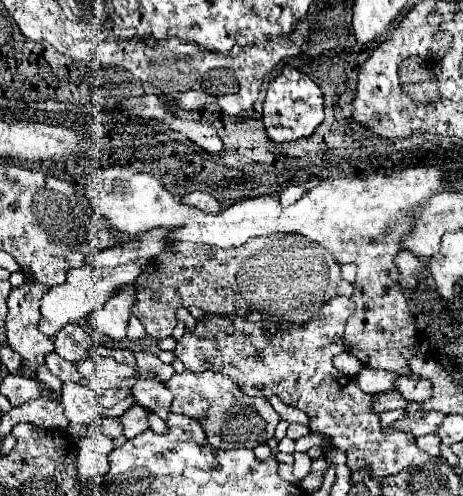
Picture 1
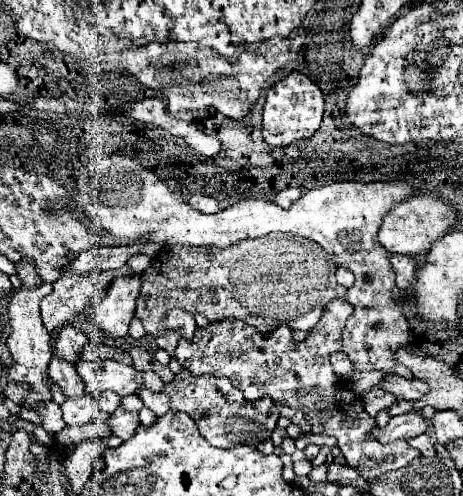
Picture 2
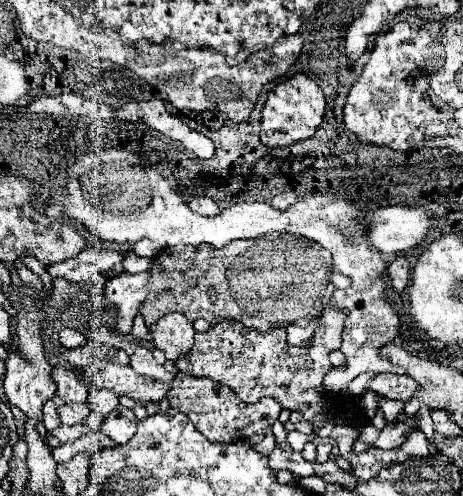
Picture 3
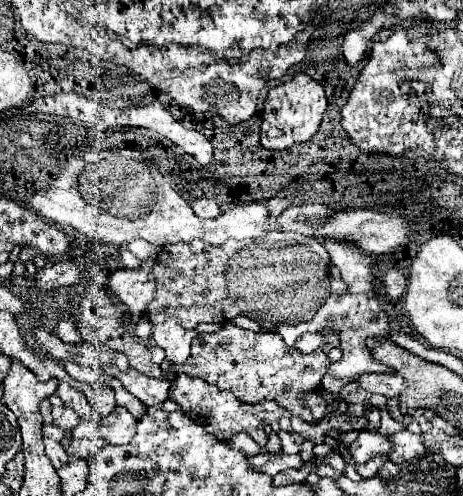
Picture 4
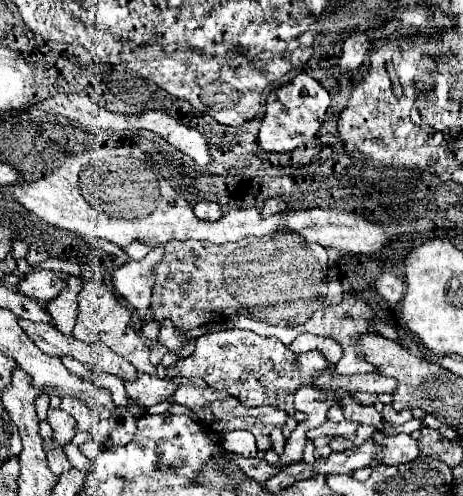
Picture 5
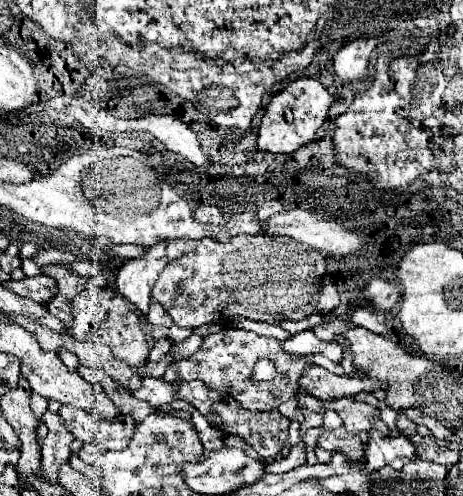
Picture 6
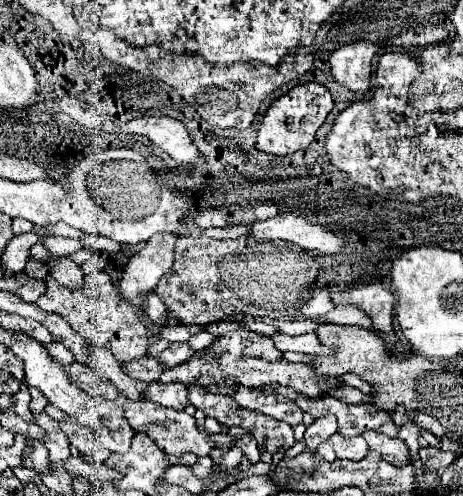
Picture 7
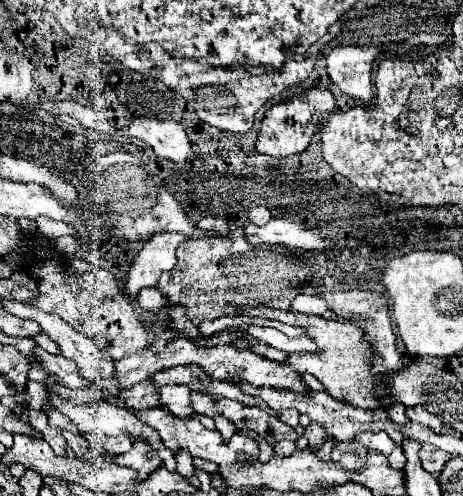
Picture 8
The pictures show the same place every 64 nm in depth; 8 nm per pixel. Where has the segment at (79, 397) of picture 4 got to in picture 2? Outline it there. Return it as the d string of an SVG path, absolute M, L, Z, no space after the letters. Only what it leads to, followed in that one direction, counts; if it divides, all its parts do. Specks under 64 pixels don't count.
M52 358L48 364L48 376L56 380L56 384L62 388L64 394L68 396L84 394L84 380L78 376L74 364L60 358Z

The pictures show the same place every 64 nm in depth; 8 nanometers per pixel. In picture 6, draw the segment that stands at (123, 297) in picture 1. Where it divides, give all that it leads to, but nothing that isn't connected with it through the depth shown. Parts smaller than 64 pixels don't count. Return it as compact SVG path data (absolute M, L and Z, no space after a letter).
M158 242L146 250L144 256L126 260L116 276L118 292L130 300L142 314L148 314L150 290L166 266L166 242Z

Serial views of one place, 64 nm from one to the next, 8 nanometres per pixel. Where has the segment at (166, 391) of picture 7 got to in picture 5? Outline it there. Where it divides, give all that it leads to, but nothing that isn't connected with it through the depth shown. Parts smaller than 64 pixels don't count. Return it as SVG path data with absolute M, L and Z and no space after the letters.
M140 374L136 380L124 380L124 384L128 396L146 408L172 400L174 390L178 388L178 380L164 380L148 374Z

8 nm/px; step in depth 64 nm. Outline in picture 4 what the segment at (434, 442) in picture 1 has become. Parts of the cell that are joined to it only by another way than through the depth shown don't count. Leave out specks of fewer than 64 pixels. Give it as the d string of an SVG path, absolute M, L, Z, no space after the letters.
M402 430L398 434L392 436L394 446L388 452L388 458L392 462L400 462L400 460L410 460L410 458L418 458L426 454L424 442L422 442L422 434L412 434L410 430Z

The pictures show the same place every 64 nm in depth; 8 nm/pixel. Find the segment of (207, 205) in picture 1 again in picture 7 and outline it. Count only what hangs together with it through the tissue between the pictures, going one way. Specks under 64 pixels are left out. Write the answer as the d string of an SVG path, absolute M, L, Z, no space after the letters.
M208 208L208 210L200 210L196 216L196 224L202 228L210 228L210 226L228 226L226 224L226 216L216 210L216 208Z

